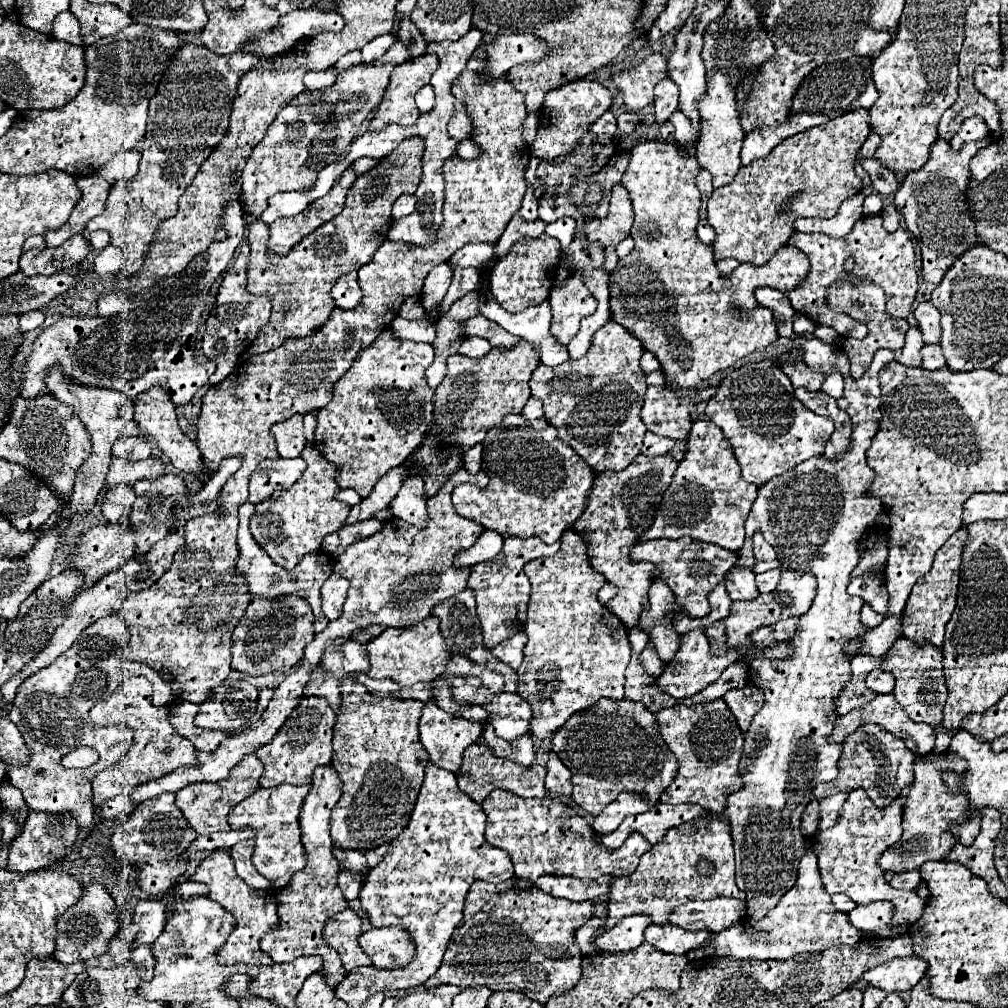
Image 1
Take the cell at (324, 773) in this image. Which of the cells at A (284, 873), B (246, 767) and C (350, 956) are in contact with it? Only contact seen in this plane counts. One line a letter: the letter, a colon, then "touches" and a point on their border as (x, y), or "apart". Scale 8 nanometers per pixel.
A: touches (300, 840)
B: apart
C: touches (329, 944)

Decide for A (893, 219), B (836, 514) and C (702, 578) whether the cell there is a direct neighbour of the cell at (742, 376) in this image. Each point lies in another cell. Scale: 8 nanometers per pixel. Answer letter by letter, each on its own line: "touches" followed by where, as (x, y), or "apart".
A: apart
B: touches (790, 469)
C: apart

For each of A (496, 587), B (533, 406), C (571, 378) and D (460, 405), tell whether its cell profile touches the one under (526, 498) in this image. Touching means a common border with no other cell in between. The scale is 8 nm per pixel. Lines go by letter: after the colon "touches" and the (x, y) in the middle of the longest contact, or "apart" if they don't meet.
A: touches (532, 537)
B: touches (531, 418)
C: touches (569, 445)
D: touches (498, 423)

